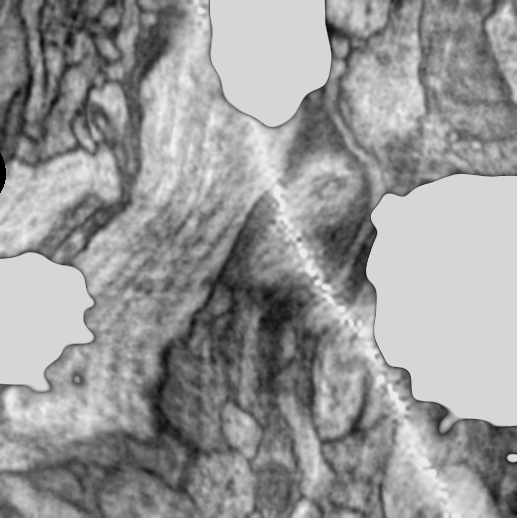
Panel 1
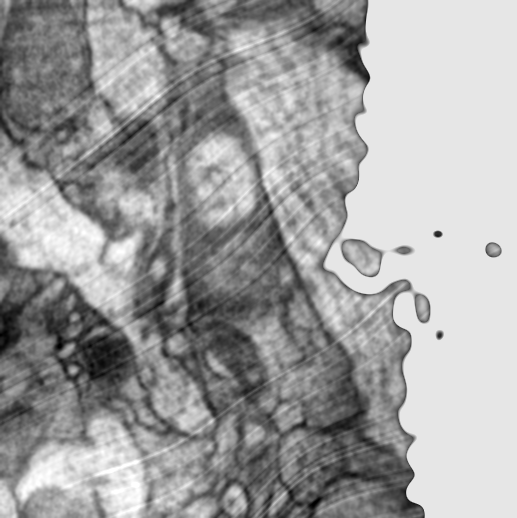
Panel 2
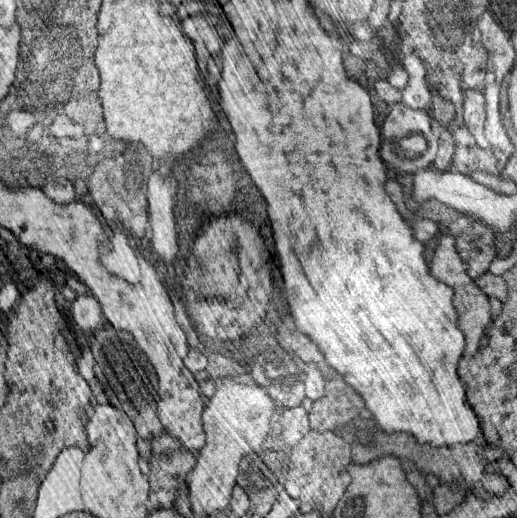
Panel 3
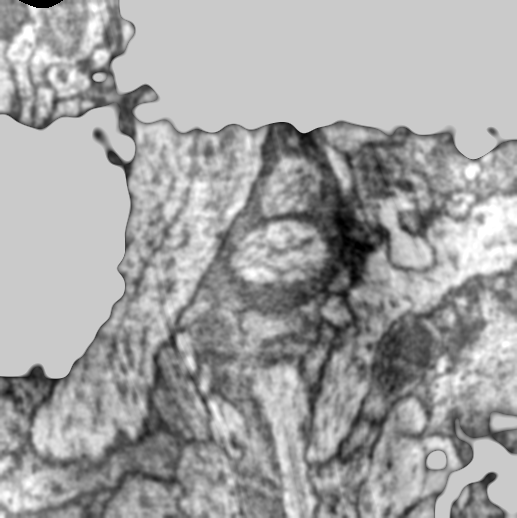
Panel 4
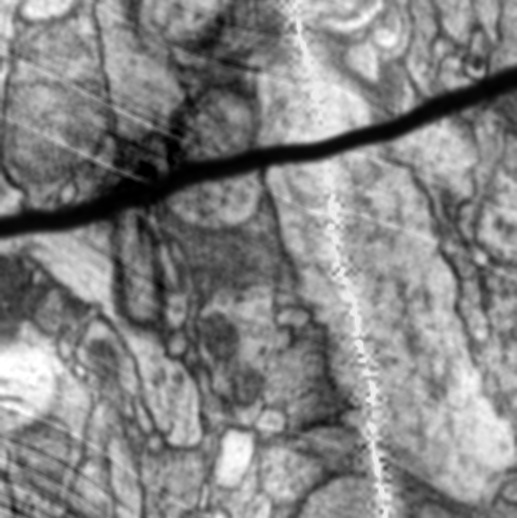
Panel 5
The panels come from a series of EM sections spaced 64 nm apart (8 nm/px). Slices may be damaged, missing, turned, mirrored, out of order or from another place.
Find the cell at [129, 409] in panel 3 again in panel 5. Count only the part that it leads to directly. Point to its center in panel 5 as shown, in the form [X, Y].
[101, 351]

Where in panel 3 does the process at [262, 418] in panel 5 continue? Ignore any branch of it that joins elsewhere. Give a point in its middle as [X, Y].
[296, 425]

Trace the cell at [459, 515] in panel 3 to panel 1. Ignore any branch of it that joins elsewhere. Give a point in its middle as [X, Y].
[40, 508]

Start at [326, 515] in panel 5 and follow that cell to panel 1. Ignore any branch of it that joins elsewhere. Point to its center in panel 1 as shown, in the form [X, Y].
[148, 513]

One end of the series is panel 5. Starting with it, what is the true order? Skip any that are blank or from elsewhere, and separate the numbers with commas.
5, 2, 1, 4, 3

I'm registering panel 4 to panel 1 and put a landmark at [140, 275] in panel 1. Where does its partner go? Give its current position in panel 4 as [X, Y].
[137, 271]

